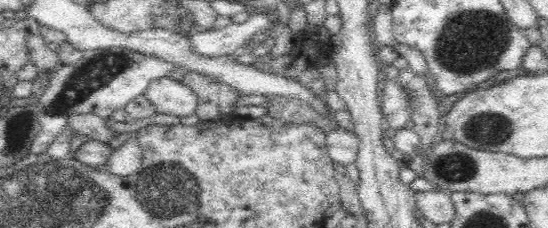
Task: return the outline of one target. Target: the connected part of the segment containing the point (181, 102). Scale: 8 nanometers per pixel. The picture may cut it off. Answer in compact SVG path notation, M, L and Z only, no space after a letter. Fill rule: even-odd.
M162 77L153 80L144 95L158 114L169 114L177 118L195 114L197 106L195 94L189 87L171 78Z

